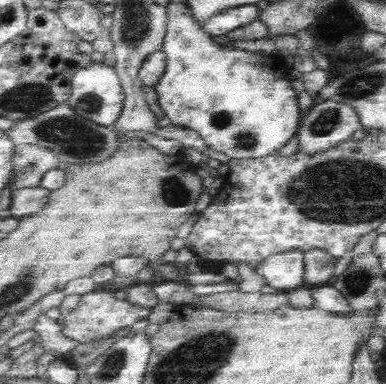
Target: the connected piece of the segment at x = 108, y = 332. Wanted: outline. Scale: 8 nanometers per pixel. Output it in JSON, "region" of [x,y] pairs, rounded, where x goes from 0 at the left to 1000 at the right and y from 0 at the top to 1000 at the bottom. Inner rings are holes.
{"region":[[[264,753],[207,768],[207,781],[192,794],[192,802],[176,805],[176,813],[150,836],[158,844],[161,872],[181,891],[192,891],[197,898],[244,896],[244,891],[264,891],[264,885],[290,885],[311,859],[326,849],[342,849],[363,831],[381,828],[386,818],[386,802],[352,797],[332,781],[311,781],[298,763]]]}

